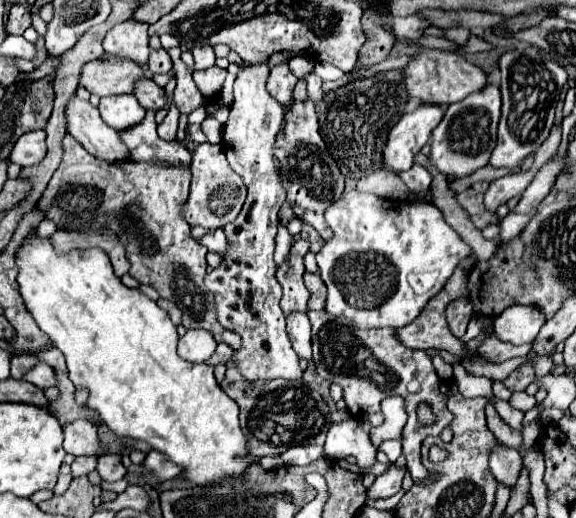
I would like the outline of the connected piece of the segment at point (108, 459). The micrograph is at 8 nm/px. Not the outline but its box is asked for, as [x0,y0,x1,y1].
[96,455,126,481]

